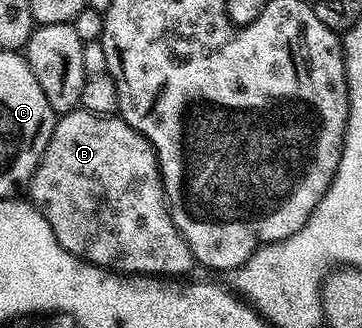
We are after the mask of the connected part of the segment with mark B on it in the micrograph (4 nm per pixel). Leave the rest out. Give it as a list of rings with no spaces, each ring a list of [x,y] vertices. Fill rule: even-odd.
[[[84,109],[73,110],[71,114],[61,115],[55,121],[54,131],[48,140],[45,152],[38,162],[36,172],[28,187],[29,201],[48,220],[48,228],[52,228],[52,236],[60,240],[60,244],[69,254],[92,262],[95,266],[104,266],[107,270],[116,270],[123,274],[144,274],[147,276],[186,276],[190,269],[195,269],[194,253],[188,248],[184,236],[176,228],[170,215],[171,209],[166,200],[166,190],[162,186],[162,173],[158,171],[158,157],[152,144],[143,134],[136,132],[120,116],[93,114]]]

